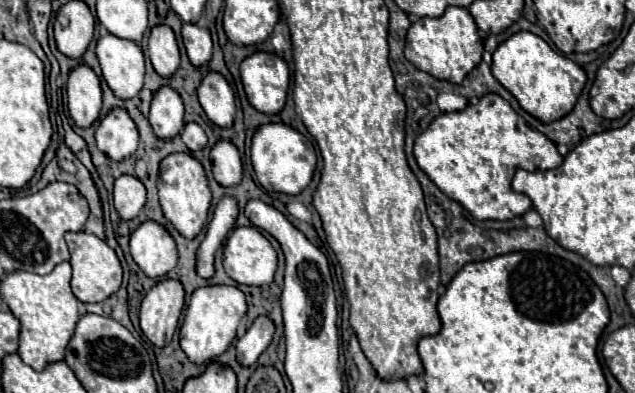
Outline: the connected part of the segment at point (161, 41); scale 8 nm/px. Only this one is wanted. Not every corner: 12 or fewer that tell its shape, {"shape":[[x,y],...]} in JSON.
{"shape":[[167,24],[149,34],[153,68],[169,78],[179,66],[179,46]]}

